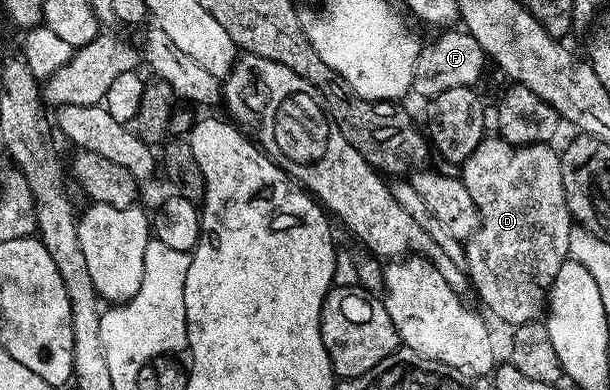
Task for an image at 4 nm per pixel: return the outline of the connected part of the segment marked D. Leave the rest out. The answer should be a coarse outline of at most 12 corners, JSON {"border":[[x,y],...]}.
{"border":[[486,136],[459,166],[464,269],[510,327],[569,258],[561,156]]}

